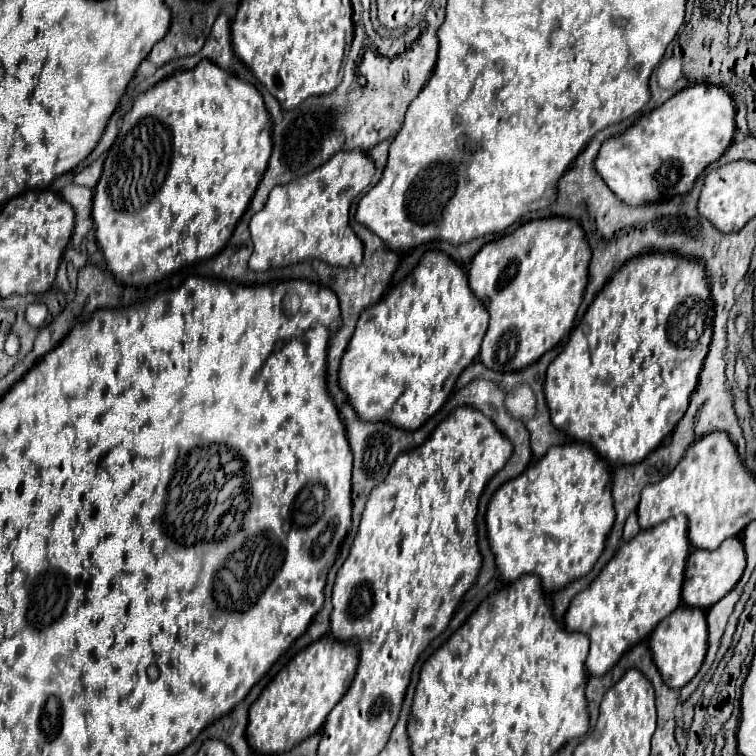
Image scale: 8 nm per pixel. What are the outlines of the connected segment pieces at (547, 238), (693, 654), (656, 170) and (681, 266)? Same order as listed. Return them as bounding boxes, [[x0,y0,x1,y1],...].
[[468,216,592,372],[650,606,706,688],[596,84,736,204],[544,252,714,462]]

